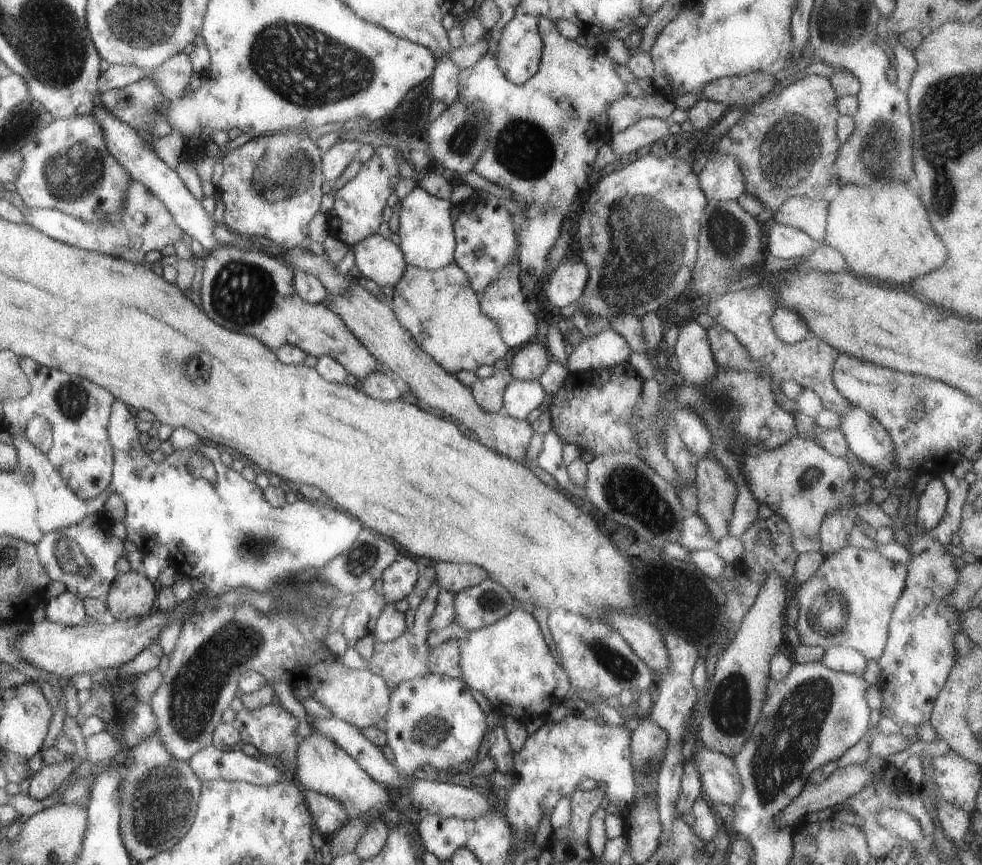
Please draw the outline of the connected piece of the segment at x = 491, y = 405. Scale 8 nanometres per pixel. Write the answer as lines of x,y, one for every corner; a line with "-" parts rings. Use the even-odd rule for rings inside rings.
507,369
495,370
490,376
476,379
469,387
473,400
485,412
497,413
503,405
504,388
511,379
512,376

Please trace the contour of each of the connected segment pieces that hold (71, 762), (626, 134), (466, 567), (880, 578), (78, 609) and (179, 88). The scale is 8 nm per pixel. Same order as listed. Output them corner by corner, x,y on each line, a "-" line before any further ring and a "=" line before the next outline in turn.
76,757
63,759
60,763
42,765
35,773
28,776
29,782
27,795
33,800
43,800
48,797
63,781
74,771
74,768
81,762
=
647,117
631,124
617,134
612,135
608,145
616,156
625,156
629,152
639,150
658,138
668,136
668,122
655,117
=
437,561
433,567
436,577
436,585
440,590
456,592
475,586
488,578
488,574
480,566
469,563
450,563
449,561
=
845,545
827,555
817,570
794,590
799,643
824,649
833,644
849,647
867,660
876,661
884,647
892,606
903,590
905,577
905,563
885,559
877,550
=
67,590
48,600
44,613
45,619
69,626
82,624
85,616
81,598
=
179,53
170,56
165,59
161,64
158,64
155,68
152,68
149,73
145,72
145,75
149,75
155,86
161,91
161,94
168,99
173,101
178,99
181,95
189,92
189,76
191,76
192,68
188,59
188,56
184,53

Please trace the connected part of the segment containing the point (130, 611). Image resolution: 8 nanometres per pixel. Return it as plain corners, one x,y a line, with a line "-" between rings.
131,569
125,573
117,573
105,594
106,610
115,620
134,619
146,615
155,608
156,593
157,585
150,582
144,574
136,573

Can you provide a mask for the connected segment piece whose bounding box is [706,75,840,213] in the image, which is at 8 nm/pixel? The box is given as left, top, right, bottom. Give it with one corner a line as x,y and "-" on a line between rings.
811,75
795,82
784,83
767,96
766,102
744,107
741,118
718,138
706,157
709,158
709,154
713,155
716,150
733,155
743,177
744,192
754,196
763,210
774,213
789,197
821,199
832,178
831,172
840,145
836,137
836,120
839,115
835,106
837,97
830,78
825,76

